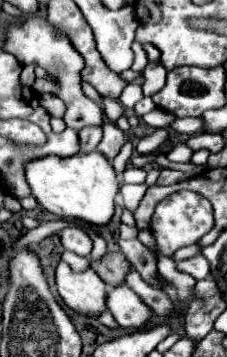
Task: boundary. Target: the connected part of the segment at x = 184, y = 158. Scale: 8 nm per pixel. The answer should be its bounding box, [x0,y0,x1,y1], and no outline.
[167,144,193,162]

